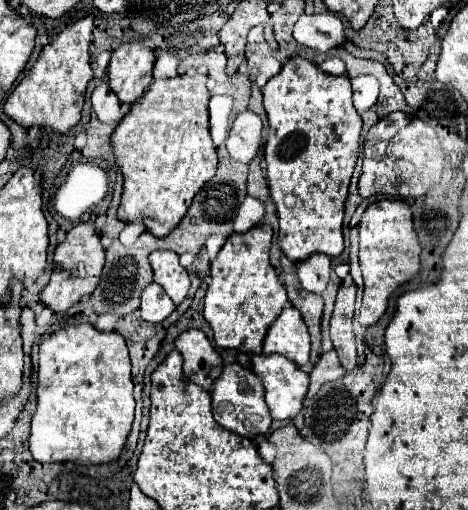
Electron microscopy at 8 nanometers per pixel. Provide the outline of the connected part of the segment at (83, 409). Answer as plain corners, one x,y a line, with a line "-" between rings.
91,324
67,326
39,346
37,412
31,422
31,454
37,462
105,464
119,458
133,424
135,398
131,360
117,332
99,332

